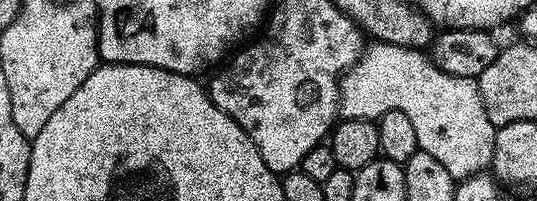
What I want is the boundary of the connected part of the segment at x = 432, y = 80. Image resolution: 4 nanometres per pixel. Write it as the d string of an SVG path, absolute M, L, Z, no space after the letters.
M374 41L362 50L361 57L340 78L340 113L345 119L364 119L377 122L388 111L404 111L412 127L416 127L419 150L436 159L456 179L474 177L490 169L495 126L484 111L478 82L472 77L448 75L434 66L433 61L422 49L409 49L392 43Z

